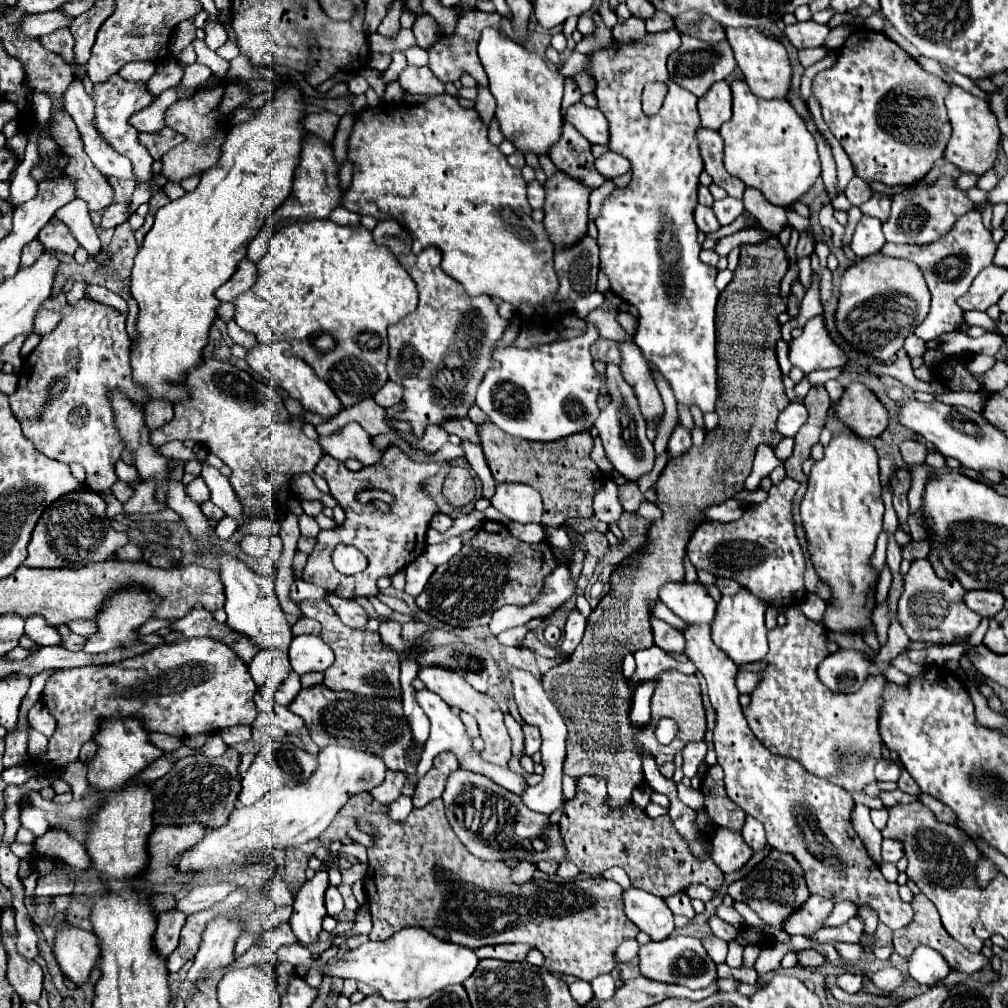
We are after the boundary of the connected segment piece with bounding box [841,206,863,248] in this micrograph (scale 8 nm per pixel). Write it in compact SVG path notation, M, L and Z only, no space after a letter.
M853 206L853 208L851 208L851 210L847 212L847 214L848 222L847 226L845 226L845 234L843 234L843 240L841 240L843 248L845 248L845 246L849 246L853 236L853 230L855 230L855 226L857 226L859 218L863 216L863 214L861 214L861 210L859 210L859 208L855 208L855 206Z

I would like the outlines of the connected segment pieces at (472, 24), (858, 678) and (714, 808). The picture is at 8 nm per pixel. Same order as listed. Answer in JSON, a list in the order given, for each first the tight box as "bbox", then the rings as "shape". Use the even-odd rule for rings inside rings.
[{"bbox":[427,10,507,88],"shape":[[[471,10],[465,16],[469,16],[469,22],[463,22],[463,18],[459,18],[459,24],[457,24],[457,30],[455,30],[451,42],[439,42],[439,48],[435,44],[435,48],[427,50],[429,52],[429,68],[443,82],[455,82],[455,80],[459,80],[461,74],[467,72],[477,80],[479,88],[487,88],[487,74],[485,74],[485,70],[483,70],[483,66],[479,62],[479,56],[477,56],[477,42],[479,42],[481,30],[487,28],[487,26],[493,26],[493,28],[501,30],[501,34],[505,34],[505,36],[507,36],[507,32],[501,26],[501,14],[499,12],[487,14],[487,12],[481,12],[481,10]]]},{"bbox":[817,650,869,694],"shape":[[[837,650],[835,654],[829,654],[817,666],[817,674],[819,674],[819,680],[831,692],[845,692],[845,694],[849,694],[849,692],[859,690],[859,686],[863,684],[865,676],[867,676],[867,668],[869,668],[869,662],[867,662],[863,652]]]},{"bbox":[701,764,745,832],"shape":[[[719,764],[711,766],[701,780],[701,794],[705,796],[705,810],[709,810],[709,818],[719,828],[729,828],[739,832],[745,824],[745,814],[729,800],[723,784],[723,770]]]}]

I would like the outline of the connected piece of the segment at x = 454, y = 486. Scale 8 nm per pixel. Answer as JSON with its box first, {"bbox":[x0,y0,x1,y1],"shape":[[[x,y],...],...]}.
{"bbox":[441,466,475,508],"shape":[[[451,466],[449,474],[445,476],[441,492],[451,506],[455,506],[455,508],[467,506],[475,496],[475,482],[473,482],[469,470],[461,468],[461,466]]]}

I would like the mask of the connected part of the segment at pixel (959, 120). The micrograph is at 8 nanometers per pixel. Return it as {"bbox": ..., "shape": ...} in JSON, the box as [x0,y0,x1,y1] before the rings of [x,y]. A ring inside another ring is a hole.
{"bbox":[945,86,1001,176],"shape":[[[951,86],[945,104],[947,104],[949,120],[951,120],[951,126],[953,126],[951,140],[945,148],[945,160],[955,164],[961,172],[983,176],[987,170],[991,170],[995,166],[999,140],[1001,140],[1001,132],[999,132],[995,114],[991,112],[991,108],[985,100],[975,98],[973,94],[965,92],[959,86]]]}

